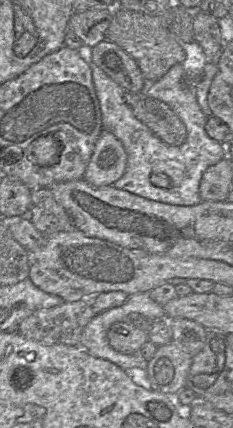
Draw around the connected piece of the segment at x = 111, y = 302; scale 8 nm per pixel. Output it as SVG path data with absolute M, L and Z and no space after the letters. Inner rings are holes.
M122 291L99 293L76 302L63 302L61 305L35 311L24 319L17 332L30 339L43 344L65 344L79 346L81 335L86 325L93 317L106 310L123 305L129 296Z

